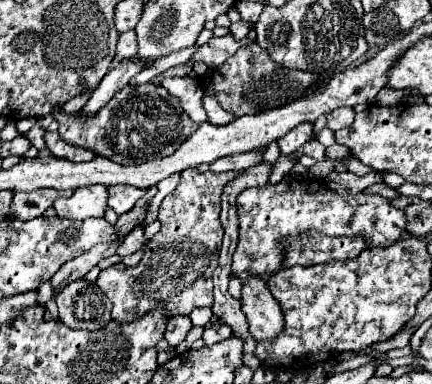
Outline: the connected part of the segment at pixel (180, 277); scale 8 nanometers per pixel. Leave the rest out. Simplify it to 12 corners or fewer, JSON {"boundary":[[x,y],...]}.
{"boundary":[[189,169],[139,265],[97,287],[131,323],[213,305],[221,193],[237,173]]}

